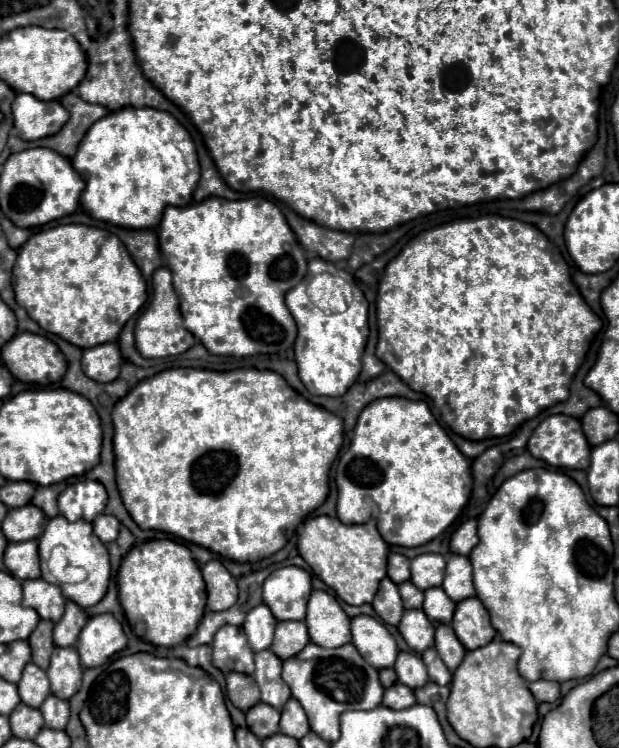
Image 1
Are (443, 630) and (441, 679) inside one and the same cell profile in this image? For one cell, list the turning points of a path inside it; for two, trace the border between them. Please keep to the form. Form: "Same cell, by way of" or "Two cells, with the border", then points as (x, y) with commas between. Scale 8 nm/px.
Two cells, with the border (434, 647), (444, 660), (445, 666), (453, 672)

